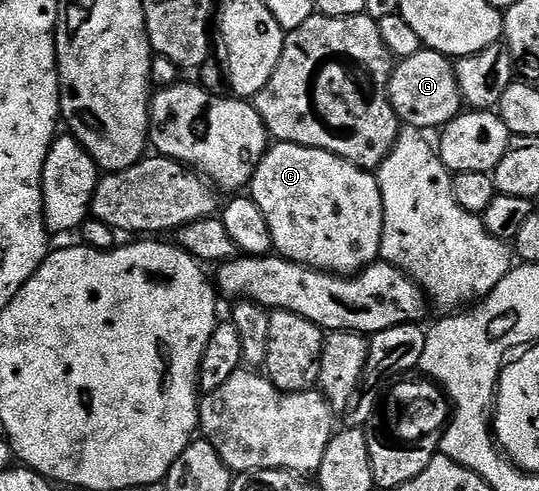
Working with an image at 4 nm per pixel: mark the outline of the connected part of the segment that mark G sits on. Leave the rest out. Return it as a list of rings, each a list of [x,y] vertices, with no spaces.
[[[426,47],[417,51],[417,55],[402,58],[392,68],[391,82],[387,90],[393,111],[400,122],[420,131],[442,130],[443,126],[448,125],[465,109],[454,64],[444,53]]]

